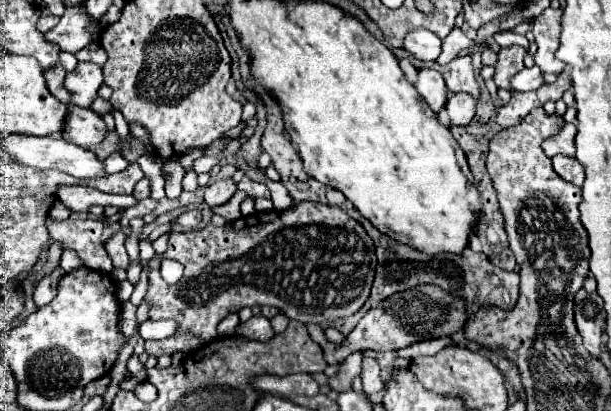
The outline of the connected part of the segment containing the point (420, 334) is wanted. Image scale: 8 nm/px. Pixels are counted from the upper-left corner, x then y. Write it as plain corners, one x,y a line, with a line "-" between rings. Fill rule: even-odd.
423,283
421,287
413,287
413,291
403,291
401,295
389,295
389,299
383,299
377,307
369,309
357,327
347,335
347,339
341,345
335,345
325,339
321,325
307,325
309,335
321,345
327,363
341,363
349,353
359,349
375,349
375,351
397,351
403,347
409,347
413,343
419,343
423,339
439,339
449,337
457,331
461,331
467,325
467,303
465,299
451,295
443,291
441,287
435,287
431,283

